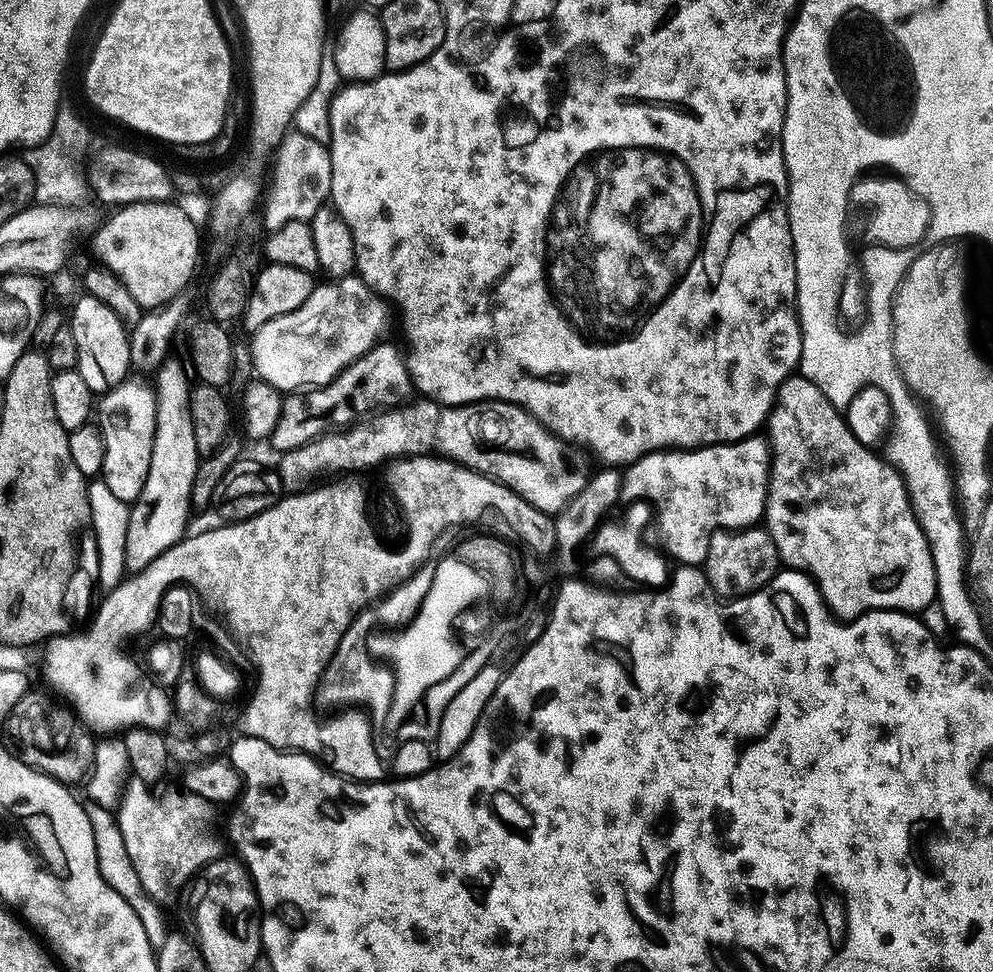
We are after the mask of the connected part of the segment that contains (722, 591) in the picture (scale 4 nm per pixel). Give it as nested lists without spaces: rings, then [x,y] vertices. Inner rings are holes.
[[[753,526],[739,530],[717,530],[713,532],[702,567],[717,596],[739,598],[748,596],[775,580],[781,563],[778,550],[768,531],[763,527]]]

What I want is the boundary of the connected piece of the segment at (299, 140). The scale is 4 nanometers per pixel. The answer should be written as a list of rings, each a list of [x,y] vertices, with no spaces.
[[[292,130],[276,147],[272,162],[272,185],[269,188],[267,185],[266,195],[262,200],[265,229],[281,228],[286,226],[286,222],[295,220],[310,222],[316,211],[329,203],[332,194],[330,186],[332,163],[328,148],[319,144],[314,138]]]

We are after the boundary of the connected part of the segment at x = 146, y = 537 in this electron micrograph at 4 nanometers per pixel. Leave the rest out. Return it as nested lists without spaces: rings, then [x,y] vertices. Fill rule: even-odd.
[[[169,358],[154,376],[156,429],[153,453],[145,485],[142,486],[141,493],[131,501],[126,530],[124,566],[132,574],[150,566],[154,558],[173,548],[189,531],[188,512],[190,513],[192,508],[191,486],[202,457],[195,448],[194,422],[188,409],[190,383],[188,384],[189,373],[186,368],[185,372],[175,358]]]

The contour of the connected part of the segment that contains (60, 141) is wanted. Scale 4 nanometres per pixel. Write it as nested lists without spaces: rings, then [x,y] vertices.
[[[66,107],[56,123],[56,132],[48,144],[29,147],[26,159],[34,174],[34,200],[37,204],[67,204],[74,206],[89,199],[86,161],[88,152],[88,128],[84,120],[71,107]]]

